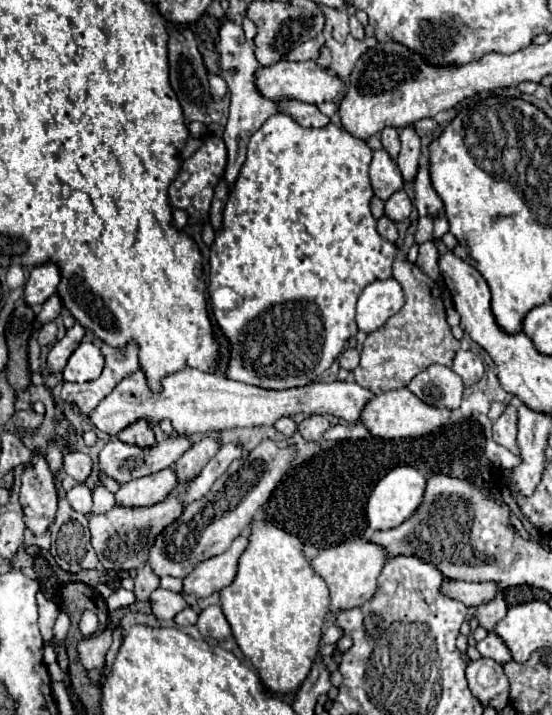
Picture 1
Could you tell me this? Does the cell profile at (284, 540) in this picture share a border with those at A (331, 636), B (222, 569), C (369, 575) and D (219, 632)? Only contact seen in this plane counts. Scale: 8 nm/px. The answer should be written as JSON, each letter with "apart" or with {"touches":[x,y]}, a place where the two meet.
{"A":{"touches":[322,631]},"B":{"touches":[237,565]},"C":{"touches":[318,574]},"D":{"touches":[225,617]}}

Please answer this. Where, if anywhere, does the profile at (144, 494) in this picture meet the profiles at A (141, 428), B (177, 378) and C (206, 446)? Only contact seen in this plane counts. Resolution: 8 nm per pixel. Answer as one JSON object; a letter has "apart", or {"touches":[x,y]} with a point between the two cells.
{"A":"apart","B":"apart","C":{"touches":[176,473]}}

